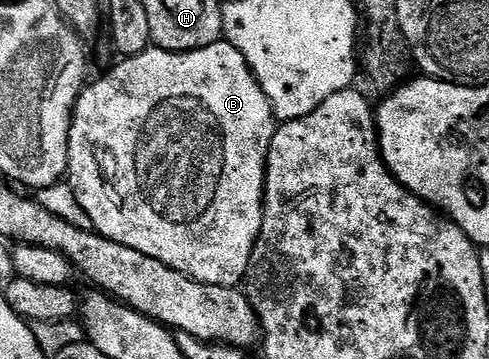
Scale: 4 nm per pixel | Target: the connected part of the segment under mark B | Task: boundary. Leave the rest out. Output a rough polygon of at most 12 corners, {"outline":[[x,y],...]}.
{"outline":[[240,49],[83,86],[65,178],[104,238],[238,287],[274,106]]}

